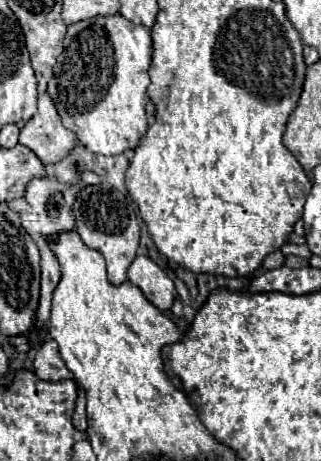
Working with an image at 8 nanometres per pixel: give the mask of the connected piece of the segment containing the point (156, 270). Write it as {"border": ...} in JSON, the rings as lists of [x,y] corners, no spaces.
{"border":[[[137,256],[127,270],[129,282],[139,286],[147,300],[159,310],[169,310],[175,300],[173,280],[147,256]]]}

